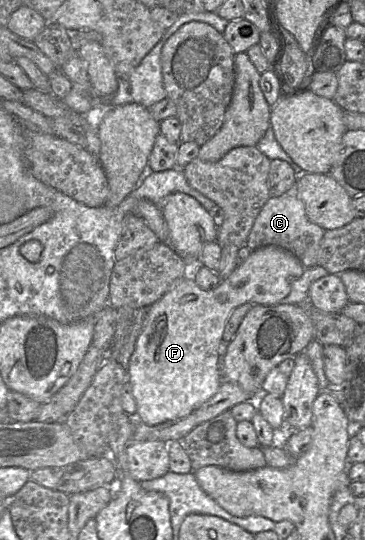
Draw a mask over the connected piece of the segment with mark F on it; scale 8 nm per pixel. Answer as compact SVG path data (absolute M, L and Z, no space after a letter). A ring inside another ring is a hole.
M275 245L262 246L252 250L217 287L202 289L192 275L186 276L150 305L127 368L128 382L131 384L131 393L136 403L133 419L154 426L183 418L209 400L222 382L223 358L219 356L219 344L231 312L245 303L281 303L290 293L292 283L302 276L304 270L300 260L291 252Z

